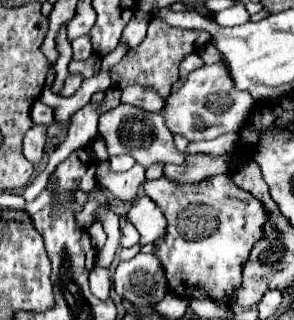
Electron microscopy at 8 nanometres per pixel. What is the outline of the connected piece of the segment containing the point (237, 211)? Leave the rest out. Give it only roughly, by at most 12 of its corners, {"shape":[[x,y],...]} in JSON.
{"shape":[[229,175],[143,189],[179,297],[233,301],[267,211]]}

